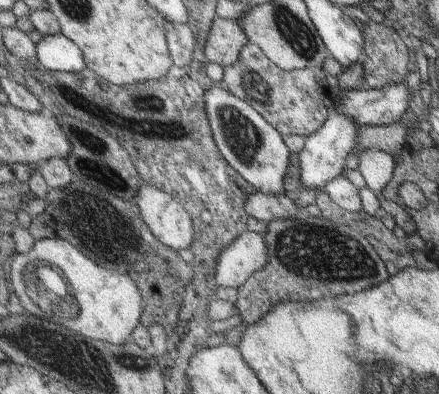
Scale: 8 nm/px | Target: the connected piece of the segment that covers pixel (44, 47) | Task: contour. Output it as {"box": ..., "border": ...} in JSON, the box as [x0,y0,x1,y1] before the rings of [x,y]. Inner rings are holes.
{"box":[34,33,83,73],"border":[[[61,33],[43,35],[34,44],[34,51],[41,69],[77,73],[83,68],[82,50]]]}

